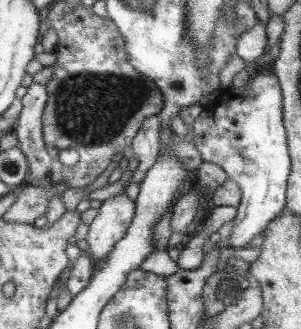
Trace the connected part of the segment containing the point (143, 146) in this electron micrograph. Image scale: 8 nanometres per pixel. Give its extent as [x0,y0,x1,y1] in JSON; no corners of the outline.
[128,116,160,183]

